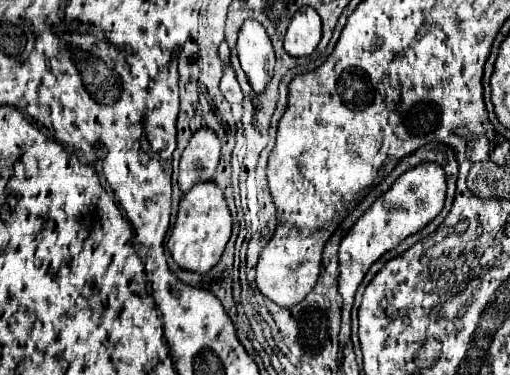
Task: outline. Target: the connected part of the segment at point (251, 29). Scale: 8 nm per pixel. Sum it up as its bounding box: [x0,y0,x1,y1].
[236,20,276,94]

